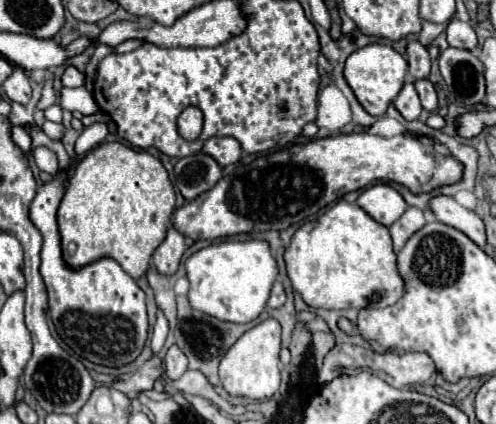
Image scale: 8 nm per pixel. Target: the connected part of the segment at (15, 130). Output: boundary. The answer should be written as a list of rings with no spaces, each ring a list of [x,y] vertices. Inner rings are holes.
[[[12,125],[12,139],[14,139],[14,143],[24,151],[24,153],[28,153],[30,151],[30,135],[22,129],[22,127],[16,127],[16,125]]]

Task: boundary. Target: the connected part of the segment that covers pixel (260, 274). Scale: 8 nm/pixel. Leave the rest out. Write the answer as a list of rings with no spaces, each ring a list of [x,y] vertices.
[[[222,241],[196,251],[186,261],[186,273],[192,307],[224,321],[250,323],[266,307],[272,283],[278,277],[278,265],[270,253],[268,241]]]

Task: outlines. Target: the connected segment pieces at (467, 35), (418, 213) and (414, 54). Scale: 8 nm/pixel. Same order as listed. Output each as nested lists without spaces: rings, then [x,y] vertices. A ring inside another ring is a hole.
[[[452,19],[448,23],[448,43],[450,47],[458,47],[458,49],[468,49],[468,51],[474,51],[476,45],[478,45],[478,39],[476,39],[476,31],[464,23],[464,21],[458,21],[458,19]]]
[[[408,207],[404,211],[404,215],[396,223],[392,223],[392,227],[390,227],[390,235],[392,235],[392,241],[394,241],[394,251],[400,251],[404,247],[404,243],[424,225],[426,225],[424,211],[418,209],[418,207]]]
[[[410,41],[406,47],[406,61],[408,61],[408,73],[414,79],[426,79],[430,75],[430,55],[424,45],[418,41]]]

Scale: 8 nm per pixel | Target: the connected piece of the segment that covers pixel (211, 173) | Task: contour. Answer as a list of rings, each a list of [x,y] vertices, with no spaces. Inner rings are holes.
[[[196,153],[178,159],[174,165],[174,183],[186,201],[196,199],[200,193],[212,189],[222,177],[222,167],[214,157]]]

